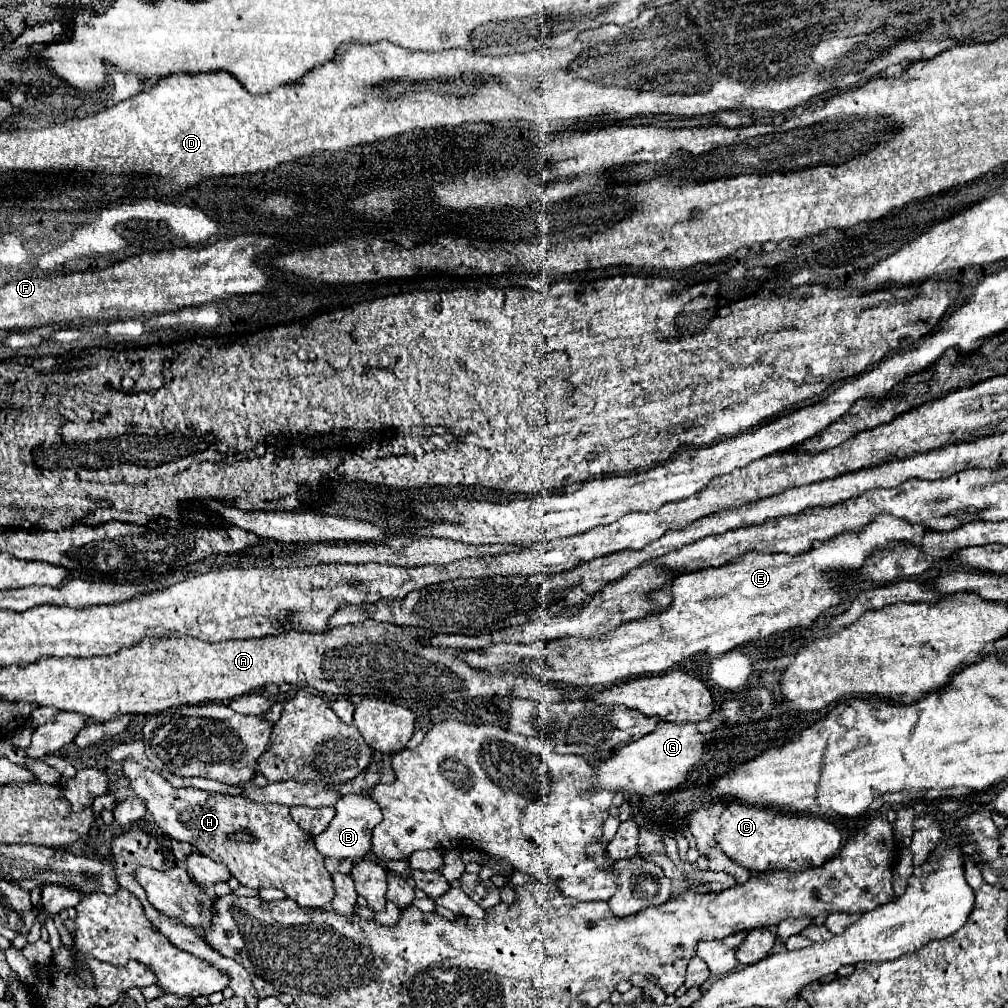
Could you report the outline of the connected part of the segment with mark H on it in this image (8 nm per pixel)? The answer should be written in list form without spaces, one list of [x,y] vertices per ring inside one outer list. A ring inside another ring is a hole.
[[[126,760],[124,762],[124,774],[130,778],[130,784],[136,792],[138,798],[146,802],[146,808],[154,822],[164,830],[174,840],[180,842],[190,842],[194,844],[204,856],[222,862],[228,866],[230,874],[248,888],[278,888],[284,890],[288,898],[296,900],[302,908],[326,908],[330,900],[334,898],[334,888],[332,888],[332,876],[324,868],[324,856],[314,848],[314,840],[310,834],[306,834],[288,814],[288,808],[284,804],[254,804],[248,802],[242,796],[228,796],[228,794],[216,794],[216,792],[206,792],[198,788],[172,788],[160,774]],[[234,830],[250,830],[256,836],[256,842],[246,844],[246,842],[230,842],[226,836],[232,834]]]

